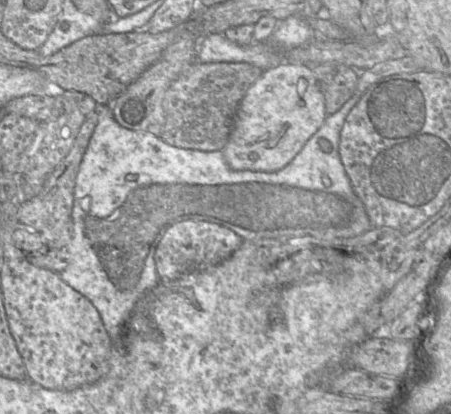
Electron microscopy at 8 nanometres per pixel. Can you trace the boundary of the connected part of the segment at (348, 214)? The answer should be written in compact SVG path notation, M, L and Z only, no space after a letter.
M354 94L336 113L327 116L320 129L306 142L295 158L284 168L275 172L233 170L226 163L221 150L208 152L169 145L150 132L134 131L122 127L113 117L112 104L97 106L98 122L89 140L76 176L72 208L73 236L70 243L66 246L66 250L70 254L70 262L69 265L58 274L65 283L85 296L97 309L104 327L110 336L112 346L121 336L124 325L128 321L136 303L161 281L156 271L154 260L155 250L166 229L177 222L200 220L216 223L231 229L243 240L295 237L301 239L313 238L318 240L332 240L337 238L355 237L372 228L364 205L355 194L339 155L340 133L344 121L362 95L363 94Z

